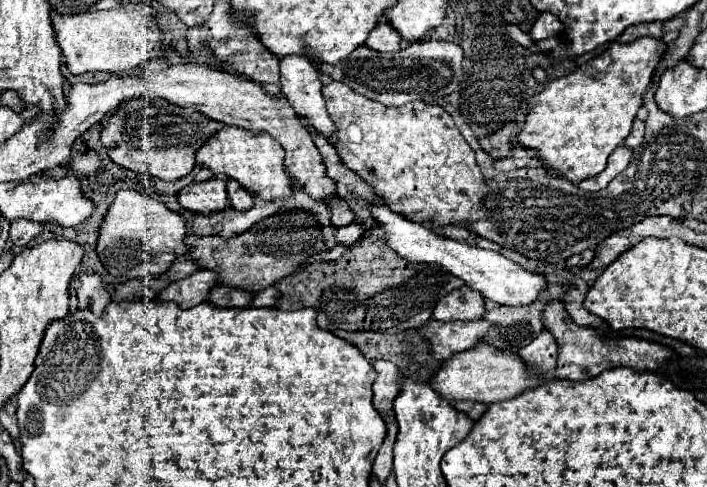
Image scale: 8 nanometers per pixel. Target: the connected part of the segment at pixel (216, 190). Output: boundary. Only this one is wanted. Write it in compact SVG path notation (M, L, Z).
M217 176L205 182L189 184L177 194L177 198L185 210L191 210L197 214L211 214L229 206L225 180Z

